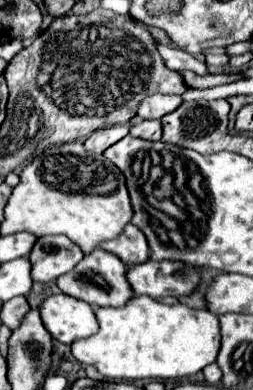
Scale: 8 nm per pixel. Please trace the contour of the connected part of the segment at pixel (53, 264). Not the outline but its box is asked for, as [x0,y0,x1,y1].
[28,235,82,281]

